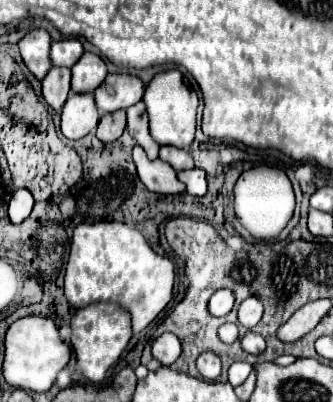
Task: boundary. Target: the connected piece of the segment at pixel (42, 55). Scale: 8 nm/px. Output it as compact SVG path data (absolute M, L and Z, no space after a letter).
M36 28L36 30L30 30L20 42L20 54L22 54L22 60L26 64L26 68L38 78L42 80L46 76L46 72L50 70L50 58L48 58L48 52L50 52L50 34L42 28Z

